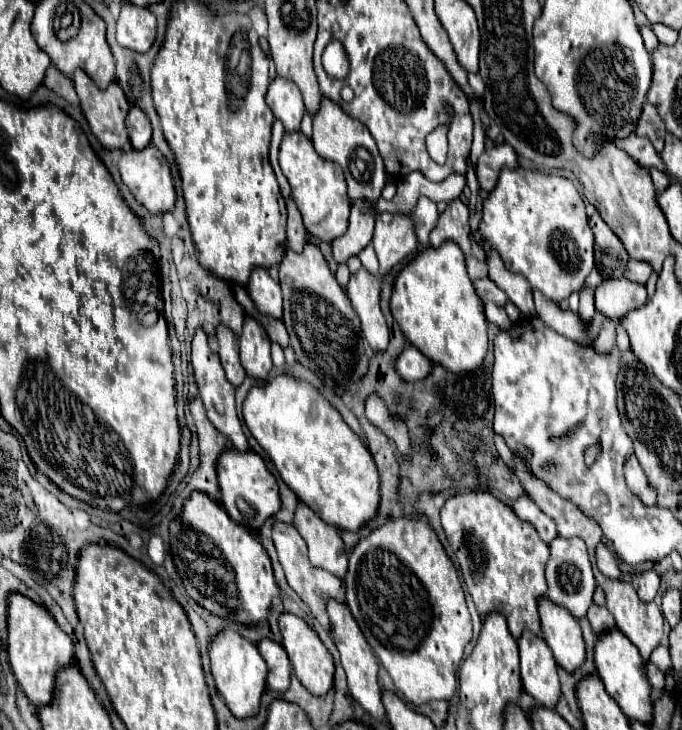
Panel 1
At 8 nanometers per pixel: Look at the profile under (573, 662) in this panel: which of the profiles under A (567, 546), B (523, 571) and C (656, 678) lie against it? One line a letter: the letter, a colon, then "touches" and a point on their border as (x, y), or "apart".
A: touches (562, 607)
B: touches (539, 614)
C: apart

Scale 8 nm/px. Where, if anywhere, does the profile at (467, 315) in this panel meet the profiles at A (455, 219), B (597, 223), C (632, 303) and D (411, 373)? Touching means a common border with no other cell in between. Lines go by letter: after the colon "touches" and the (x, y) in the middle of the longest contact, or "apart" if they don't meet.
A: touches (454, 242)
B: apart
C: apart
D: touches (422, 352)

